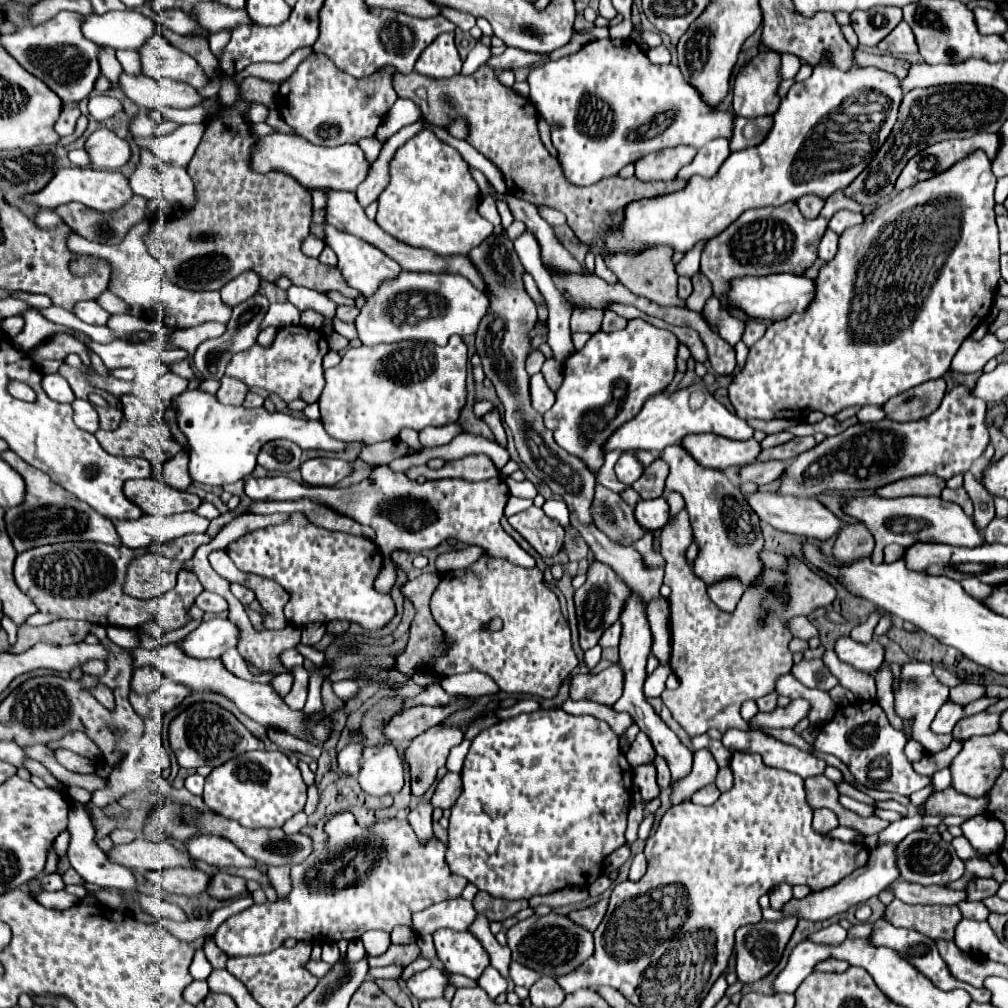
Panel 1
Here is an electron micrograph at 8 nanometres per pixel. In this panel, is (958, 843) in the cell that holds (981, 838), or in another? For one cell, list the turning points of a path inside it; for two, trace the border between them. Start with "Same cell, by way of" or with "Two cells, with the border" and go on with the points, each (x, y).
Two cells, with the border (964, 835), (972, 843), (972, 846), (975, 846), (975, 849), (977, 851), (980, 851), (983, 855), (989, 853), (993, 855)

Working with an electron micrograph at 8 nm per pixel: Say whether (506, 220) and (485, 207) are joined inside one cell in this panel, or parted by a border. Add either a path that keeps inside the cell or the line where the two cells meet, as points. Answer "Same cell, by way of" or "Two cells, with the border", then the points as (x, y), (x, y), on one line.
Two cells, with the border (490, 195), (491, 198), (494, 198), (494, 200), (496, 200), (497, 210), (500, 213), (501, 217), (501, 224)

